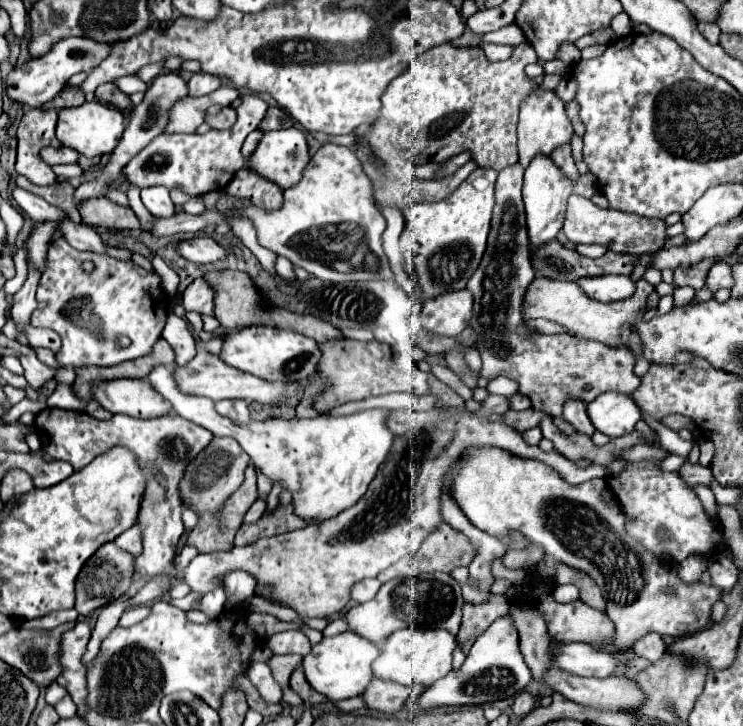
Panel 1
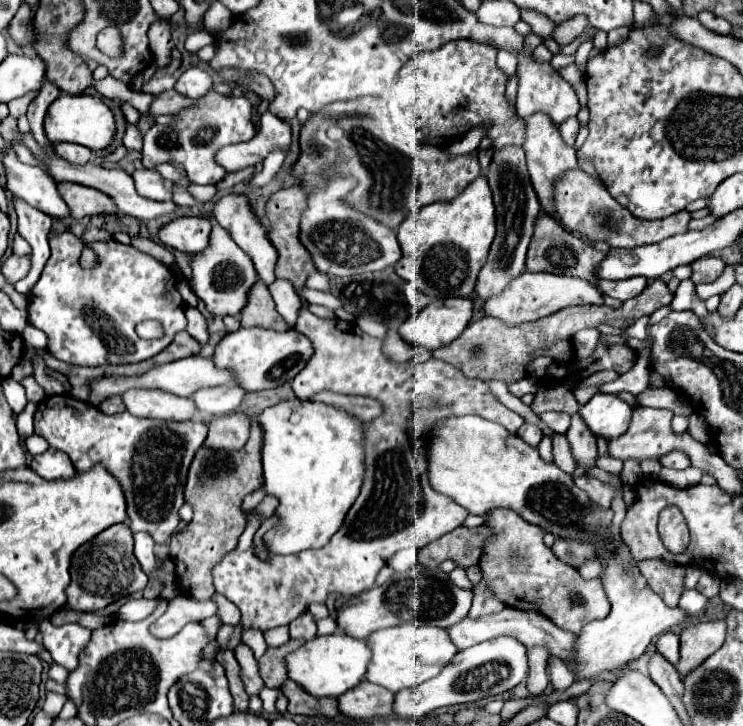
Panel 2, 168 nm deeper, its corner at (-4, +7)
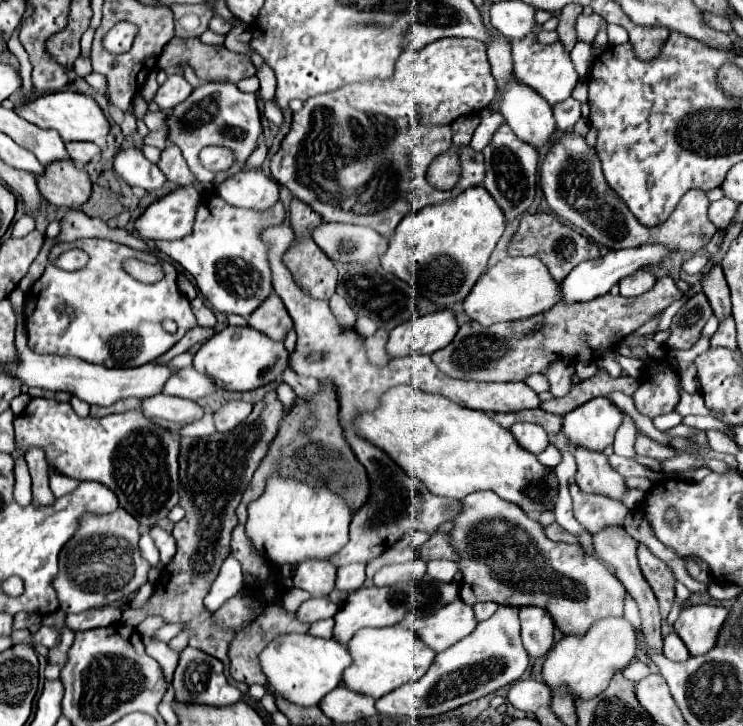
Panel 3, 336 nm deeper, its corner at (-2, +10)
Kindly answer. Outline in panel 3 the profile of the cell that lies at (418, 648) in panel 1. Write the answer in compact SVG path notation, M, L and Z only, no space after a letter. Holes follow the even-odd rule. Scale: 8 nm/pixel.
M395 626L363 628L347 642L347 650L351 652L353 662L351 662L351 668L343 672L343 686L363 696L371 696L375 700L403 684L409 684L421 678L429 670L437 654L427 644L423 644L419 638L415 638L409 630L399 628L399 626L397 628Z

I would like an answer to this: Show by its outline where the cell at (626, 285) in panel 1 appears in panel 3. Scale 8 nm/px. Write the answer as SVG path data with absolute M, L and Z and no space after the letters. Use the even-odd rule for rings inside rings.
M641 268L641 270L633 272L631 276L625 276L619 282L619 288L621 288L623 296L641 296L647 290L651 290L655 286L655 282L657 282L655 274L651 270L647 270L647 268Z

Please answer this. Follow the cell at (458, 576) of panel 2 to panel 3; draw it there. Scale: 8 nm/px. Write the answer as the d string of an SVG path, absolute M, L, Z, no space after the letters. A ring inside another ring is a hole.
M433 560L427 564L427 574L441 582L451 582L457 572L457 564L449 560Z

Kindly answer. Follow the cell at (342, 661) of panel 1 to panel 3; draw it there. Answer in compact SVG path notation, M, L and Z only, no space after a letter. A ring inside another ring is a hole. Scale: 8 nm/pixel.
M283 634L263 648L259 662L271 694L279 694L299 706L317 706L325 694L341 684L341 674L351 664L351 656L347 648L333 638L325 640L311 634Z

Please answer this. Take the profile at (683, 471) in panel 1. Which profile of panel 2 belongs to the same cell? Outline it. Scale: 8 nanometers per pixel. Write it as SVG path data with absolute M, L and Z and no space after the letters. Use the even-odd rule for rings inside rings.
M669 451L669 455L661 457L661 465L671 469L687 469L691 465L691 459L685 457L683 451Z

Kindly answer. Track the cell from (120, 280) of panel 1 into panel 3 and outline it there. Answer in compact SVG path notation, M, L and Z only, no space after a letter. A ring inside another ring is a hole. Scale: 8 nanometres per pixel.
M79 238L69 244L57 244L51 248L49 260L55 260L71 248L89 254L87 266L67 272L49 264L43 276L25 292L25 328L31 350L39 354L77 356L107 368L135 368L155 362L197 326L189 300L177 288L177 270L169 260L161 262L155 254L99 238ZM127 258L163 264L165 278L157 284L137 282L121 266ZM163 320L175 320L179 326L177 332L165 332L161 326Z

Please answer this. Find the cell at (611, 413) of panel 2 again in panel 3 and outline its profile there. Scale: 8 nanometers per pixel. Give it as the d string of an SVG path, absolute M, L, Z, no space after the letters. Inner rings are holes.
M595 398L565 414L563 428L571 446L583 446L601 452L613 444L615 432L623 420L623 412L607 398Z

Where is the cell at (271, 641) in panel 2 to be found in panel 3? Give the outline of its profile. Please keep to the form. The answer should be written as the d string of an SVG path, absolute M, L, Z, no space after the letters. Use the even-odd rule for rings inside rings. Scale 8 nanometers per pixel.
M291 588L289 592L283 594L283 608L289 610L289 612L295 612L299 608L299 604L305 602L305 600L309 600L309 598L311 596L307 596L307 592L303 592L299 588Z

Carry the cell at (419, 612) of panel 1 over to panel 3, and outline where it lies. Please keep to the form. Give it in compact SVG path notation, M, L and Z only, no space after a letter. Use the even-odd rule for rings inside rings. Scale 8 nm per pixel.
M425 576L421 582L411 582L407 590L401 586L385 586L385 588L359 588L353 594L349 594L347 602L343 608L335 614L335 628L333 628L333 638L339 640L341 644L347 644L353 634L361 628L383 628L383 626L393 626L397 624L405 614L419 614L427 616L433 610L445 606L447 602L455 600L459 596L459 584L455 582L439 582L429 576Z

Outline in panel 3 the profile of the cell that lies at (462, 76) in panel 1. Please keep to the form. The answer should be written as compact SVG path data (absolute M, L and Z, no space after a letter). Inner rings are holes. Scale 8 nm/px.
M443 38L421 50L407 48L395 64L393 80L419 104L423 120L431 124L451 124L459 116L481 112L489 106L497 88L485 44L473 38Z

